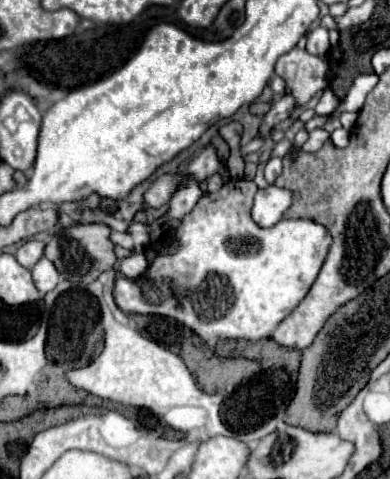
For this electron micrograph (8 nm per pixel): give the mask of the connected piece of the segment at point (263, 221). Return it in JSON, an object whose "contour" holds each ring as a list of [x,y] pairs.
{"contour":[[[276,185],[258,189],[258,193],[254,195],[254,205],[250,213],[252,221],[258,227],[272,227],[284,217],[290,203],[292,203],[292,195],[286,189],[280,189]]]}

